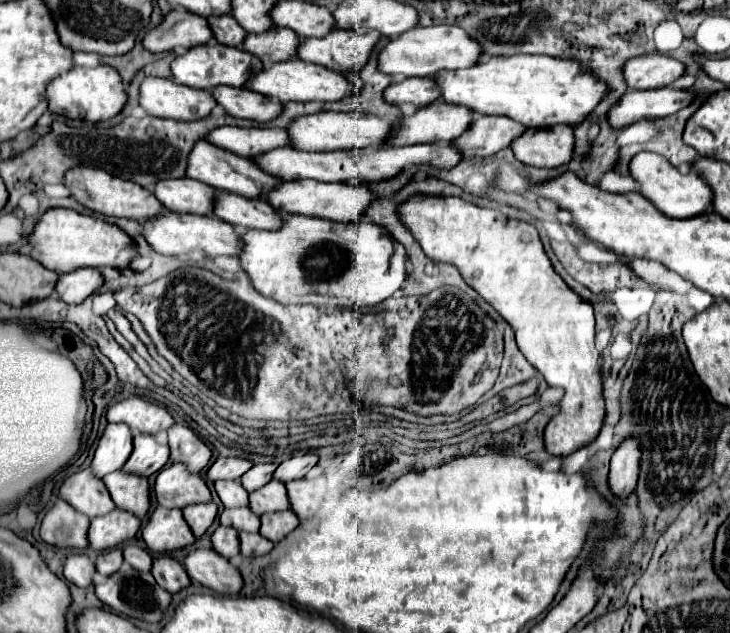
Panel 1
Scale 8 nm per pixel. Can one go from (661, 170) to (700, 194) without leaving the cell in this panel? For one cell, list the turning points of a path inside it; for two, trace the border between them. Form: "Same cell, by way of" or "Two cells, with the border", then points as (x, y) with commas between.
Same cell, by way of (678, 188)

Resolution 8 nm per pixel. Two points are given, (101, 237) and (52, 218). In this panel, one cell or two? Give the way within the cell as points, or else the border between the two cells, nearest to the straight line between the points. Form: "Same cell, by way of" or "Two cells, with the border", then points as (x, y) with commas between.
Same cell, by way of (59, 232)

